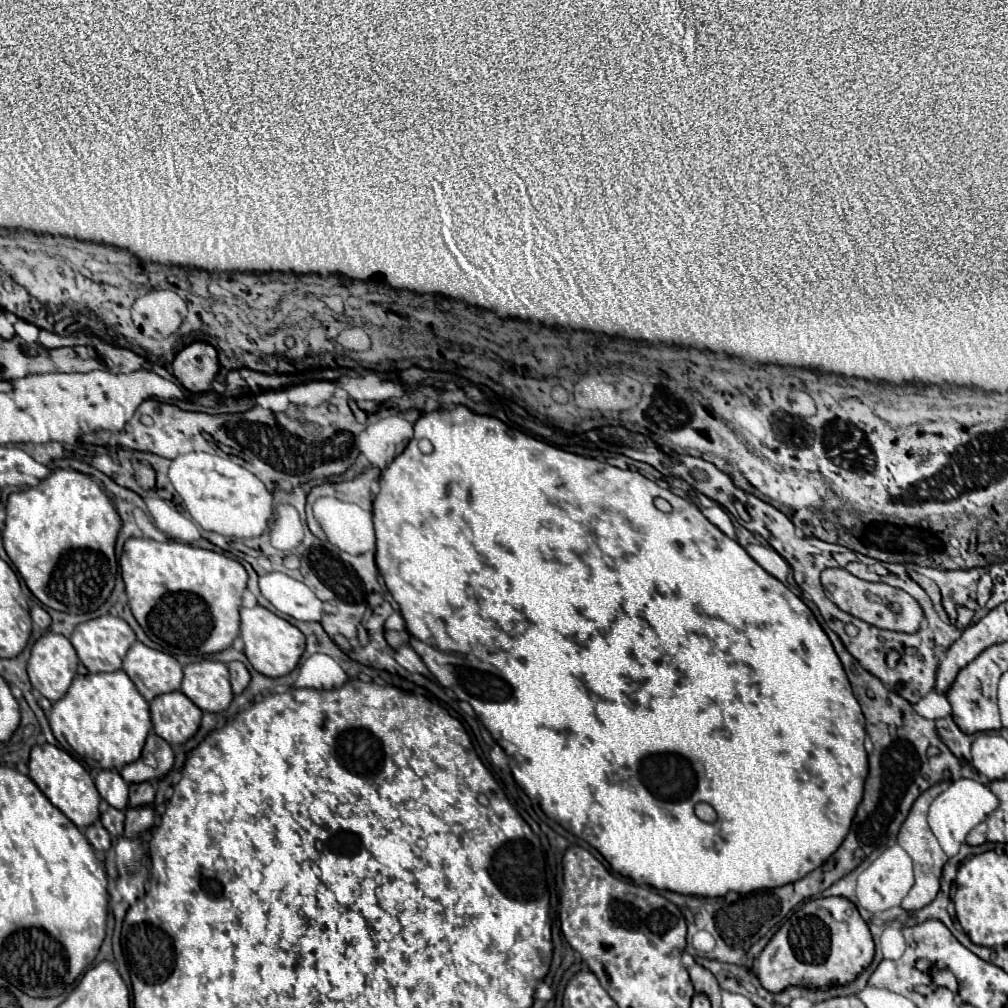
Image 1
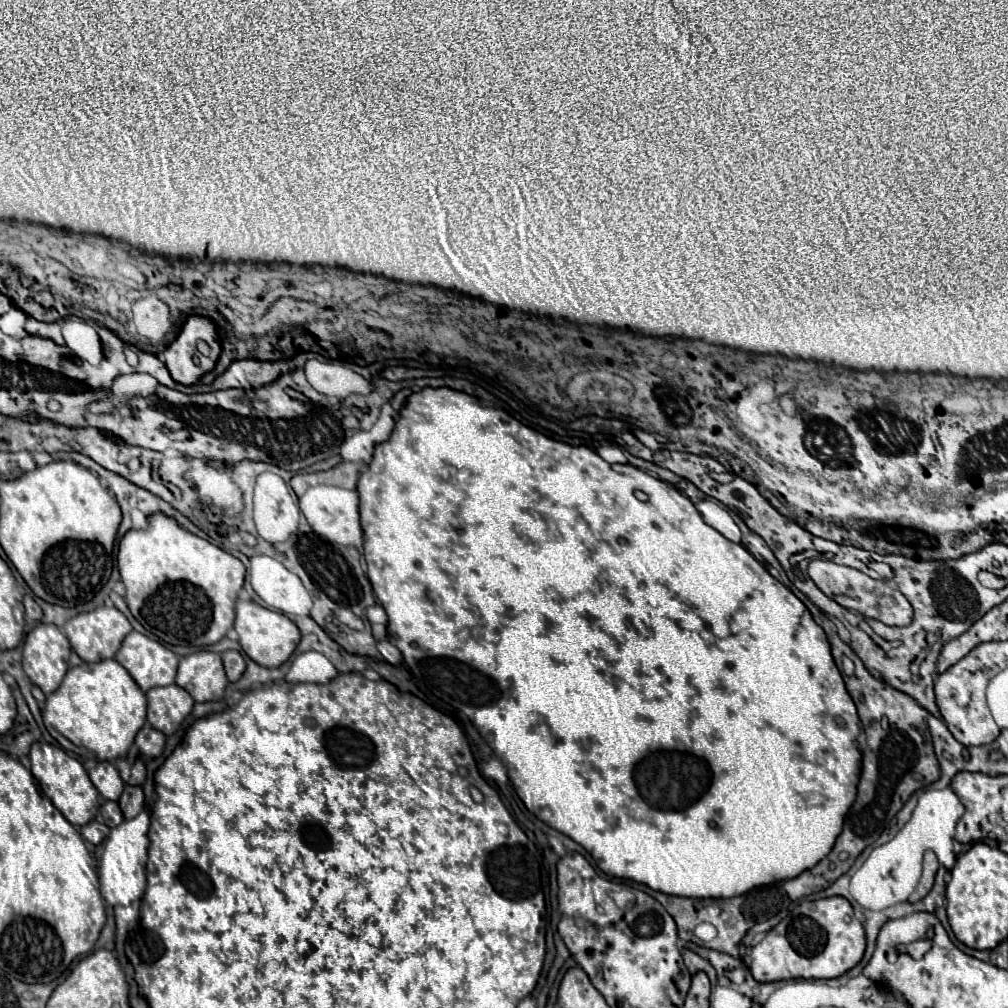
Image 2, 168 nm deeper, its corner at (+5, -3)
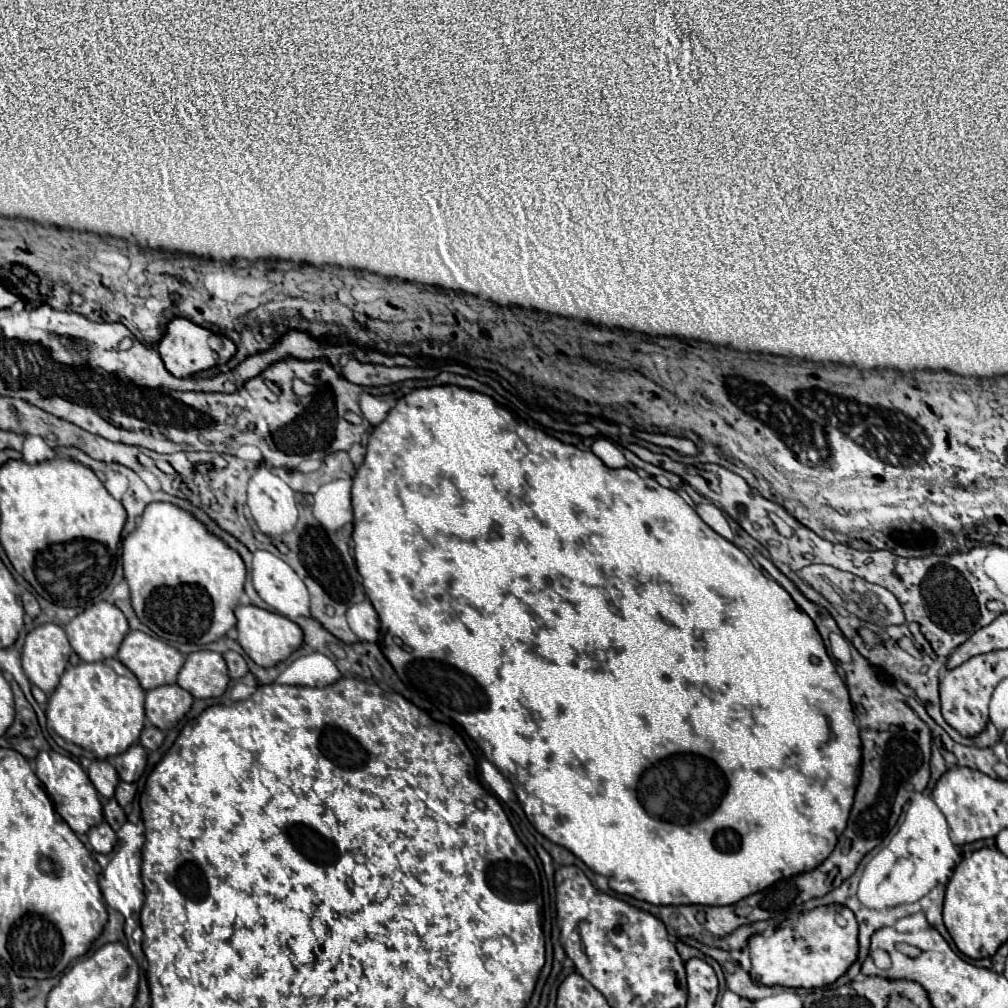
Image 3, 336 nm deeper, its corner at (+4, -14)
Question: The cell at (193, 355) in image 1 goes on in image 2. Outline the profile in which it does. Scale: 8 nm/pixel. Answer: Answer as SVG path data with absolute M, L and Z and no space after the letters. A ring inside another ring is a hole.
M189 316L179 332L179 336L161 354L171 378L179 384L195 384L203 374L213 370L217 358L221 356L221 344L217 340L219 332L213 320L203 316Z

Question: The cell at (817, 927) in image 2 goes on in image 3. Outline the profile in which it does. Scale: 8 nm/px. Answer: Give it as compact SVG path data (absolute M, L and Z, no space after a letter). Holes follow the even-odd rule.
M828 905L806 911L796 925L778 929L770 937L756 935L750 939L750 977L756 985L780 987L826 987L842 977L858 959L858 923L854 913L844 905Z

